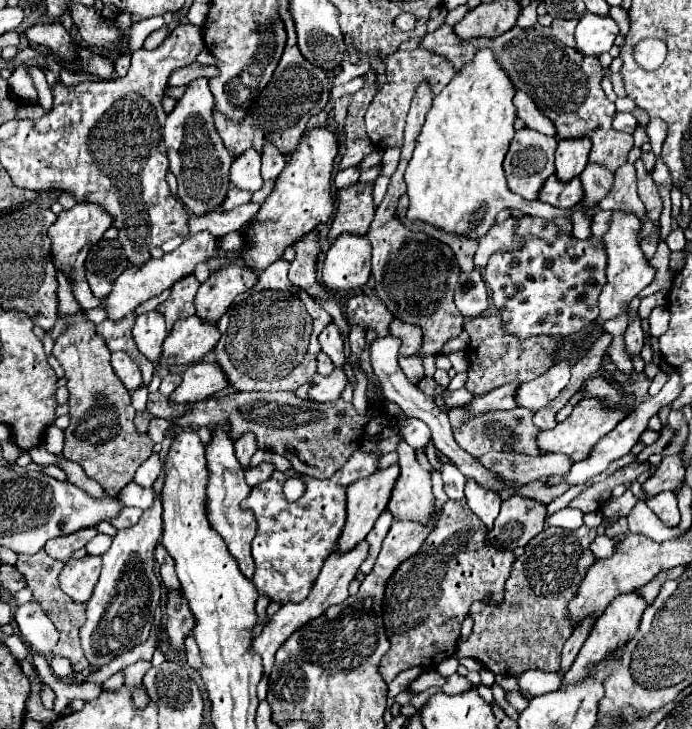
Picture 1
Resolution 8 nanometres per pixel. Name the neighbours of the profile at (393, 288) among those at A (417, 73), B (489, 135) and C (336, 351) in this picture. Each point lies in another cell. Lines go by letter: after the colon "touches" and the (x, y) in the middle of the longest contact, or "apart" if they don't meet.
A: touches (410, 106)
B: touches (415, 145)
C: apart

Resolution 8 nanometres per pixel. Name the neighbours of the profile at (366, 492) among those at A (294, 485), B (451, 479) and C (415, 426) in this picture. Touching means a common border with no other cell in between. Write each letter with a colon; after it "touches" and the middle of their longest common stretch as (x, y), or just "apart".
A: apart
B: apart
C: apart

